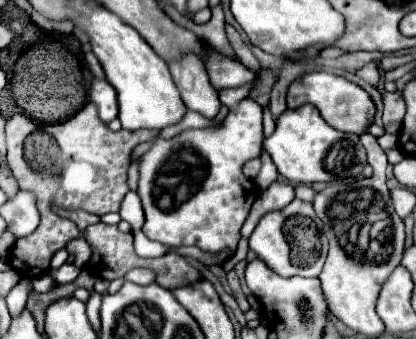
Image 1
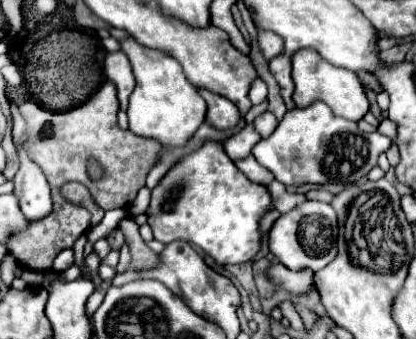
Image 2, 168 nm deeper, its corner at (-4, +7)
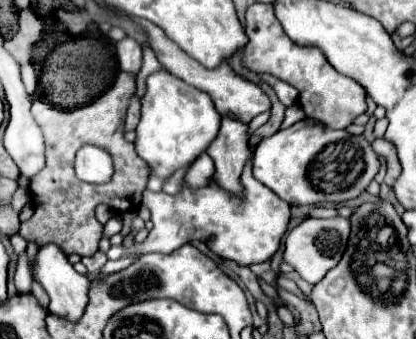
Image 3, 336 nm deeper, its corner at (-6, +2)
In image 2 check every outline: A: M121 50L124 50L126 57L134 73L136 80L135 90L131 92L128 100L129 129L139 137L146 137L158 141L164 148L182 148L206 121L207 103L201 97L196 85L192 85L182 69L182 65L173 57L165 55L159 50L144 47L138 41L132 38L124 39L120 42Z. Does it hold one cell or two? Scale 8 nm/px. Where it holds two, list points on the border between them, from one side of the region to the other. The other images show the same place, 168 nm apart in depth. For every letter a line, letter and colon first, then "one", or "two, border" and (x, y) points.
A: one

